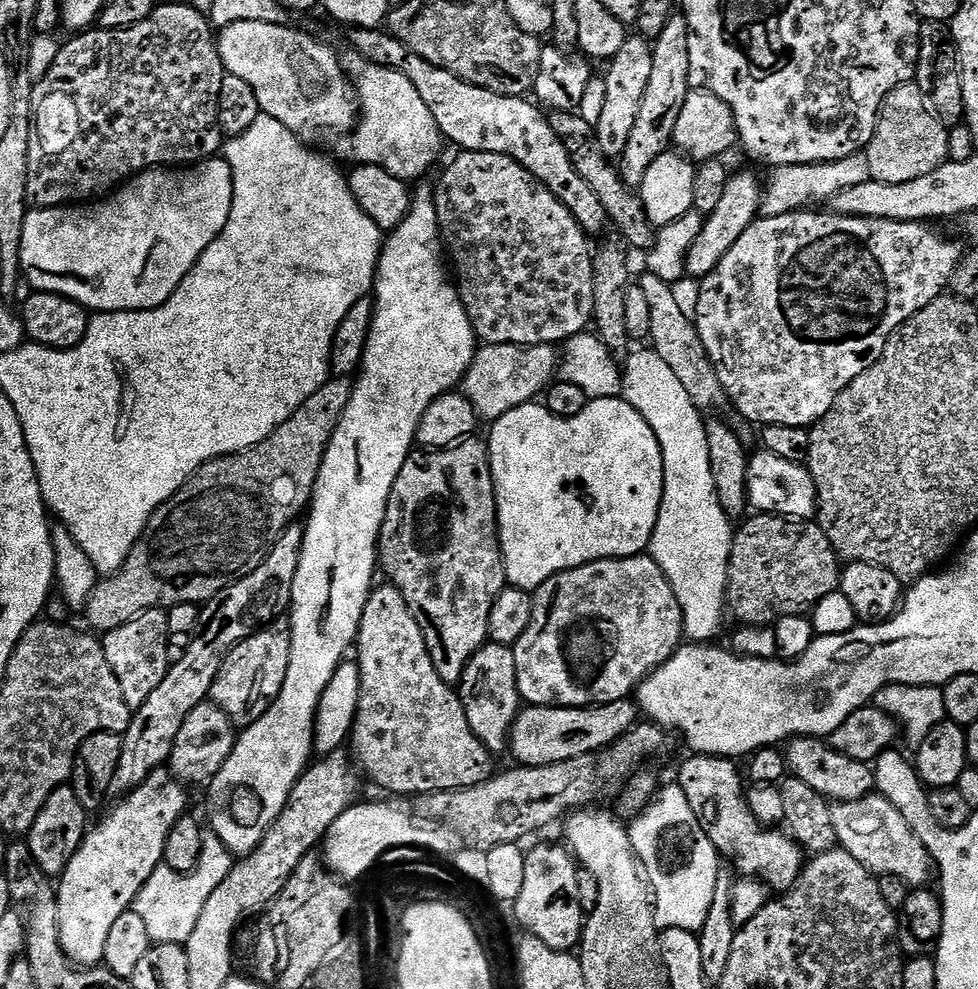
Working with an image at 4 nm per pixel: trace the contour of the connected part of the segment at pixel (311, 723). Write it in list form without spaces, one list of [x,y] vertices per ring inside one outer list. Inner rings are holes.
[[[417,187],[411,210],[393,232],[387,233],[380,249],[366,350],[354,377],[350,402],[324,451],[306,512],[308,520],[304,524],[304,541],[292,587],[290,613],[294,634],[290,635],[290,666],[286,670],[286,682],[282,682],[282,690],[278,698],[274,698],[270,710],[237,735],[230,758],[226,758],[222,770],[218,770],[218,774],[206,784],[207,823],[233,857],[243,858],[255,850],[266,830],[286,806],[296,779],[313,759],[318,702],[322,698],[322,690],[326,690],[330,678],[334,678],[334,670],[338,670],[356,643],[362,610],[374,587],[372,575],[378,572],[380,531],[398,470],[402,470],[406,458],[414,451],[418,422],[422,422],[422,414],[426,414],[430,402],[453,391],[476,357],[476,332],[460,301],[459,287],[449,269],[448,272],[444,269],[444,260],[446,264],[446,249],[438,226],[433,189]]]

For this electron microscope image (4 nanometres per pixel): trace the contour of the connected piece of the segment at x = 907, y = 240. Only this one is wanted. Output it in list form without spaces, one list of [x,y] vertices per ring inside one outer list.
[[[801,210],[799,212],[787,212],[781,216],[766,216],[757,218],[751,226],[740,237],[730,250],[726,251],[726,256],[718,262],[718,266],[710,275],[705,276],[700,281],[700,297],[698,298],[698,310],[696,311],[696,319],[694,321],[698,334],[702,338],[702,346],[706,346],[706,354],[710,358],[710,362],[714,366],[714,370],[718,374],[720,384],[724,388],[724,395],[732,404],[745,416],[748,420],[753,420],[759,426],[767,426],[777,424],[778,426],[794,426],[795,428],[811,429],[827,412],[830,406],[834,406],[834,402],[838,398],[838,394],[842,394],[842,390],[846,390],[846,386],[850,382],[854,382],[854,378],[858,378],[858,374],[862,374],[866,370],[870,370],[870,366],[874,366],[874,362],[878,362],[878,358],[882,358],[882,350],[886,346],[888,339],[901,328],[914,314],[918,314],[926,306],[930,306],[930,302],[934,302],[938,297],[945,295],[946,289],[952,283],[952,275],[962,259],[962,251],[952,240],[947,240],[944,236],[939,236],[936,232],[931,232],[929,225],[924,222],[911,224],[910,222],[898,222],[897,220],[875,220],[874,218],[858,218],[857,216],[841,216],[835,211],[829,212],[812,212],[816,210]]]

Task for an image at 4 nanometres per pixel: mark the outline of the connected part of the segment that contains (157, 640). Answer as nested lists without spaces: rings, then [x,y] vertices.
[[[151,608],[118,626],[114,630],[103,633],[102,643],[106,662],[110,662],[110,670],[114,670],[114,678],[118,678],[118,686],[122,686],[122,698],[126,698],[126,706],[137,709],[158,690],[162,678],[166,678],[170,667],[168,660],[168,613],[163,608]]]

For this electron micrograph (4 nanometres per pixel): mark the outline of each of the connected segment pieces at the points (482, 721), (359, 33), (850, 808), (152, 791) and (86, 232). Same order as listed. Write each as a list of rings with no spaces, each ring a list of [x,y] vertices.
[[[486,642],[471,656],[466,670],[457,687],[467,724],[489,753],[505,751],[508,733],[521,707],[522,701],[517,690],[517,668],[514,666],[512,648],[506,644]]]
[[[352,28],[349,33],[351,51],[355,55],[406,74],[406,78],[414,82],[414,90],[422,94],[422,102],[426,102],[430,114],[434,114],[434,122],[438,122],[438,130],[449,145],[457,144],[457,149],[465,152],[506,154],[514,158],[514,162],[518,162],[543,188],[550,190],[566,210],[570,210],[585,236],[595,238],[603,228],[609,227],[602,202],[598,202],[594,190],[590,190],[590,185],[578,175],[578,170],[574,170],[574,162],[570,162],[562,138],[554,134],[547,115],[531,99],[498,94],[482,86],[467,84],[454,74],[418,58],[418,54],[380,28]]]
[[[869,794],[858,801],[833,803],[830,811],[836,831],[837,845],[845,848],[854,858],[858,858],[858,862],[862,862],[862,866],[869,868],[877,877],[897,876],[901,882],[909,886],[924,886],[929,883],[927,880],[931,876],[933,879],[932,856],[926,850],[926,846],[922,846],[922,842],[916,837],[914,830],[910,830],[910,826],[906,826],[902,814],[898,814],[898,810],[894,810],[894,806],[890,806],[890,802],[884,796]]]
[[[167,771],[155,772],[152,778],[138,786],[129,796],[123,797],[120,804],[100,825],[93,827],[84,837],[80,849],[70,858],[66,870],[55,885],[56,905],[58,906],[58,938],[65,958],[76,966],[96,966],[104,959],[106,938],[114,927],[114,922],[129,911],[132,902],[154,870],[162,864],[166,850],[166,838],[174,830],[174,822],[189,811],[188,796],[181,781],[170,778]]]
[[[222,158],[201,160],[199,164],[187,166],[165,166],[163,168],[145,168],[137,172],[131,180],[120,185],[111,194],[105,195],[99,202],[88,202],[83,206],[61,206],[59,208],[32,208],[26,222],[22,226],[22,250],[20,251],[20,271],[23,279],[28,280],[38,292],[53,292],[59,296],[78,302],[83,308],[98,312],[145,312],[166,303],[170,294],[178,290],[182,278],[190,274],[190,270],[198,262],[198,258],[222,234],[222,226],[226,226],[226,218],[230,218],[230,206],[234,198],[234,178],[230,174],[230,166]]]

